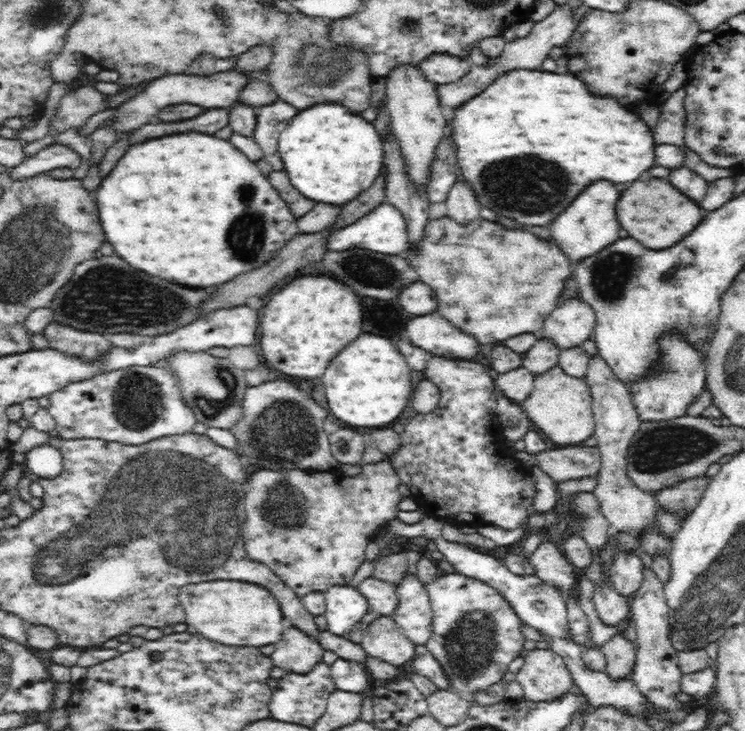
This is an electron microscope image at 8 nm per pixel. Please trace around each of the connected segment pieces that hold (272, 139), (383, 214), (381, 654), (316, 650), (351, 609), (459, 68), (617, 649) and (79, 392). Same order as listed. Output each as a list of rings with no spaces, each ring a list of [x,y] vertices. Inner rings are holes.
[[[280,100],[261,106],[258,110],[258,124],[252,138],[262,148],[263,158],[274,171],[282,171],[282,158],[278,152],[280,132],[284,132],[284,128],[298,111],[294,106]]]
[[[388,202],[379,204],[356,222],[330,233],[327,240],[329,240],[327,242],[328,251],[363,248],[375,253],[386,254],[386,256],[398,256],[404,251],[410,251],[406,219],[401,210]]]
[[[390,615],[380,616],[368,625],[360,645],[368,656],[397,667],[412,660],[416,650],[416,644],[402,632]]]
[[[287,626],[270,657],[276,666],[290,673],[306,674],[322,662],[324,652],[325,649],[314,637]]]
[[[334,585],[323,593],[326,607],[323,616],[332,634],[344,636],[367,614],[369,605],[357,587]]]
[[[434,53],[425,61],[420,62],[419,69],[423,78],[431,84],[448,85],[468,74],[472,65],[448,53]]]
[[[615,632],[600,646],[606,659],[605,673],[612,680],[626,679],[636,662],[636,648],[630,640]]]
[[[156,365],[129,366],[102,373],[100,376],[91,376],[86,380],[69,382],[47,397],[50,401],[47,410],[57,422],[55,429],[58,437],[64,440],[98,438],[105,439],[105,442],[130,443],[138,446],[162,437],[192,433],[192,428],[197,422],[192,409],[184,403],[184,397],[182,392],[179,392],[173,374]]]

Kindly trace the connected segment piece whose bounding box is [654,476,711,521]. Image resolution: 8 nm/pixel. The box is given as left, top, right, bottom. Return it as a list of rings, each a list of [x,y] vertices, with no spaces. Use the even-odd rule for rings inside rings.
[[[698,476],[692,479],[680,480],[670,488],[654,492],[656,494],[655,499],[666,515],[680,517],[682,521],[685,521],[697,509],[705,496],[710,479],[706,476]]]

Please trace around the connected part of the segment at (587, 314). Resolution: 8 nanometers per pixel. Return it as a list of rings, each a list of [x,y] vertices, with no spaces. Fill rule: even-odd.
[[[575,296],[562,301],[539,332],[539,337],[549,338],[560,350],[581,346],[593,336],[596,315],[593,308]]]

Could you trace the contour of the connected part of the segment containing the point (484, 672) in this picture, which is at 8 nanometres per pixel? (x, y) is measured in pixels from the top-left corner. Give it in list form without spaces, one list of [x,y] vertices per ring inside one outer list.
[[[460,573],[440,574],[426,589],[429,591],[431,610],[433,613],[431,634],[425,647],[440,663],[443,673],[449,682],[450,690],[475,693],[486,690],[500,681],[506,674],[508,665],[518,658],[528,646],[522,634],[523,623],[515,611],[496,588],[477,578]]]

